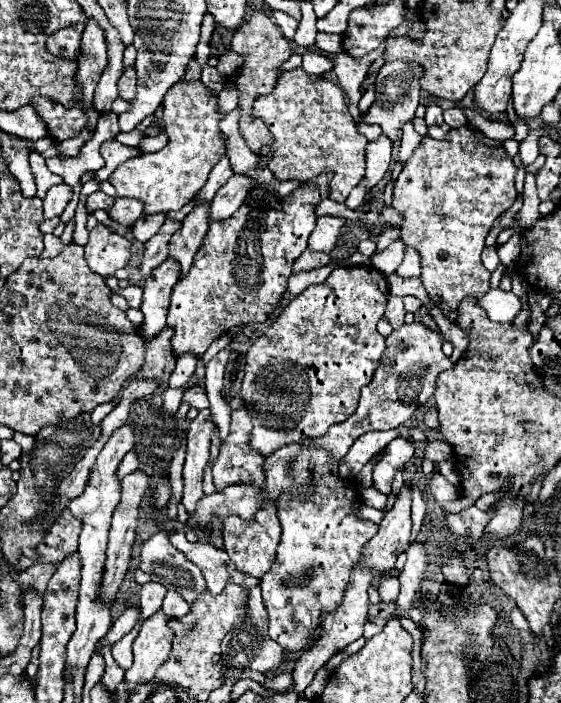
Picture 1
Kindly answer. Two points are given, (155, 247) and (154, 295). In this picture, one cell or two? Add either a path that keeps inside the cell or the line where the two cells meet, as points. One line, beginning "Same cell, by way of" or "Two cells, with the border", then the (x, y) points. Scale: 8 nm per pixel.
Two cells, with the border (144, 278), (150, 277), (153, 269), (161, 265), (168, 256)

